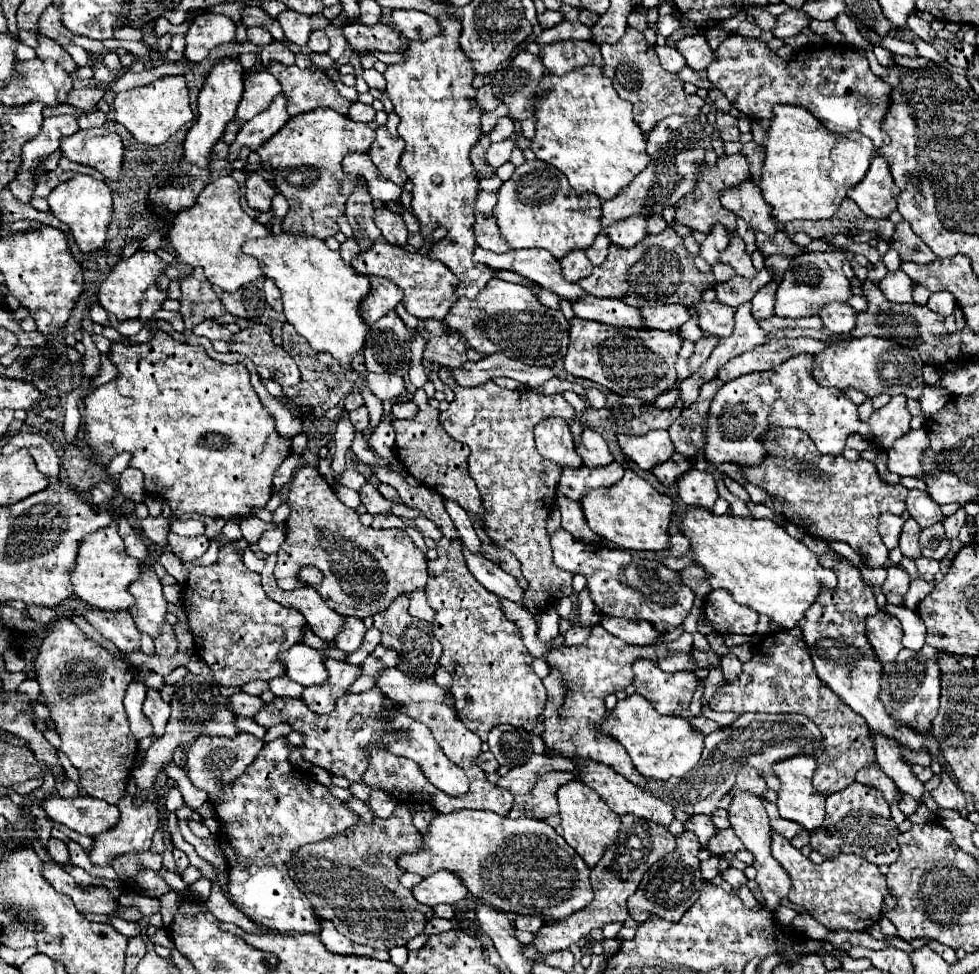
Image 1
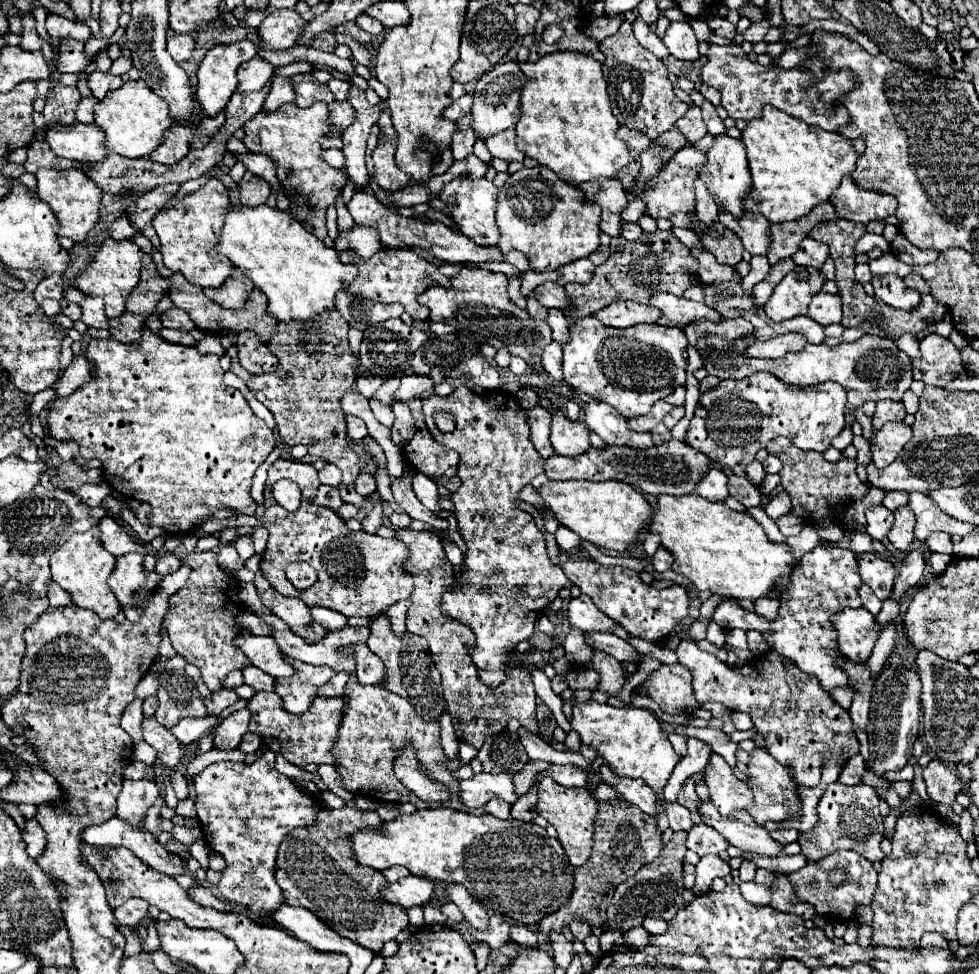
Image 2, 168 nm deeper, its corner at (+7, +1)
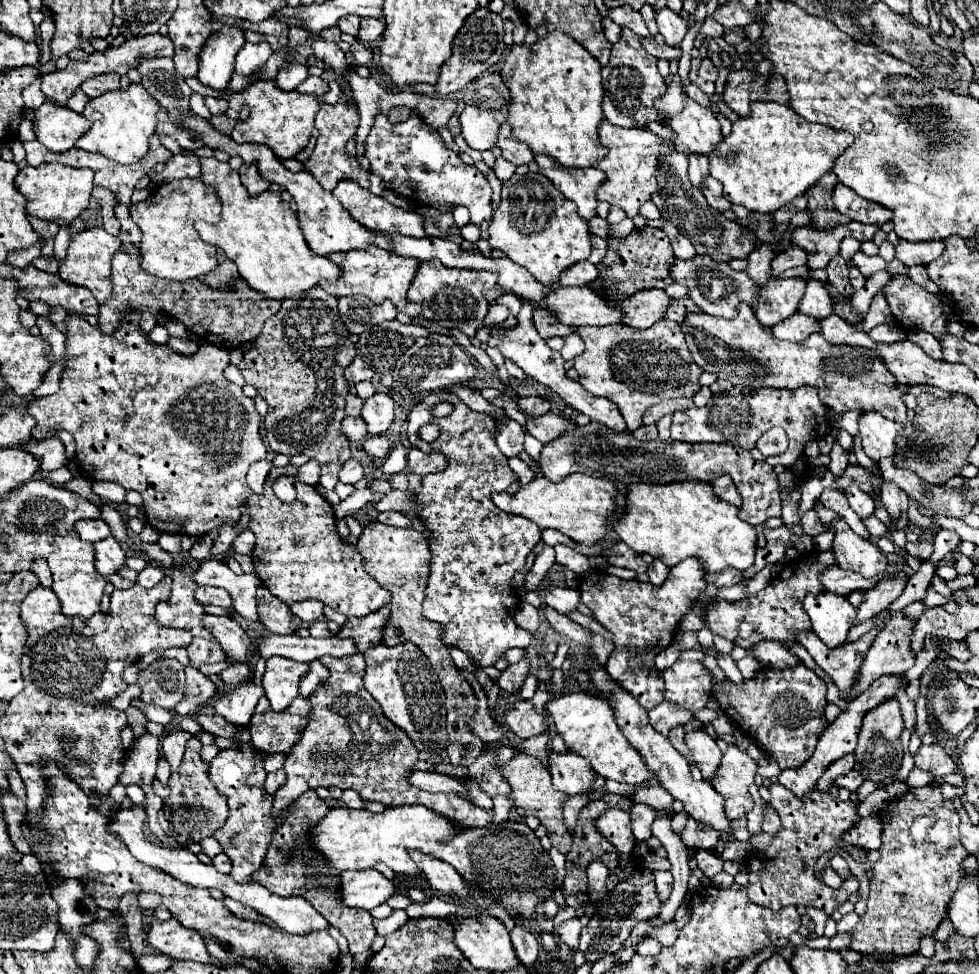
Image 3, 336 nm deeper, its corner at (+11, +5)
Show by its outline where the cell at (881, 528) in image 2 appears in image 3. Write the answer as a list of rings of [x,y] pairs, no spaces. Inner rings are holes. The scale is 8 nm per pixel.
[[[851,484],[851,486],[845,490],[845,496],[847,496],[847,500],[849,500],[849,506],[851,506],[861,518],[873,514],[873,510],[875,510],[873,498],[871,498],[867,492],[863,492],[857,484]]]

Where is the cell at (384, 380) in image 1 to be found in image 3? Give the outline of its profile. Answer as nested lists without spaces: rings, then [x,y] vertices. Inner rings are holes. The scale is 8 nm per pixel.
[[[355,356],[353,362],[345,368],[345,378],[347,378],[349,384],[357,384],[361,380],[371,380],[373,378],[373,370],[359,356]]]

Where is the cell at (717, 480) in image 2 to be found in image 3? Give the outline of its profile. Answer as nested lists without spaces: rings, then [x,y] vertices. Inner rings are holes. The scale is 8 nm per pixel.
[[[719,476],[715,482],[713,482],[713,492],[717,498],[733,504],[733,506],[739,506],[741,498],[739,498],[739,492],[735,490],[735,484],[731,482],[731,478],[727,476]]]

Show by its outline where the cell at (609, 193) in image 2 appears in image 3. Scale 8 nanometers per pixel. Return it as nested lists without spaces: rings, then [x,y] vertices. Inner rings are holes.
[[[535,154],[539,170],[563,192],[565,198],[579,206],[579,214],[589,220],[595,216],[595,190],[603,184],[605,174],[597,168],[565,168],[559,166],[549,154]]]

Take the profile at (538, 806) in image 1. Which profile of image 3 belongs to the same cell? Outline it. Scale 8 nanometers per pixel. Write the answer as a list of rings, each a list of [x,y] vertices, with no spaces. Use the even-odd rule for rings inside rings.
[[[550,752],[549,758],[551,781],[556,790],[568,796],[593,792],[595,770],[591,770],[591,764],[585,758],[571,752]]]

